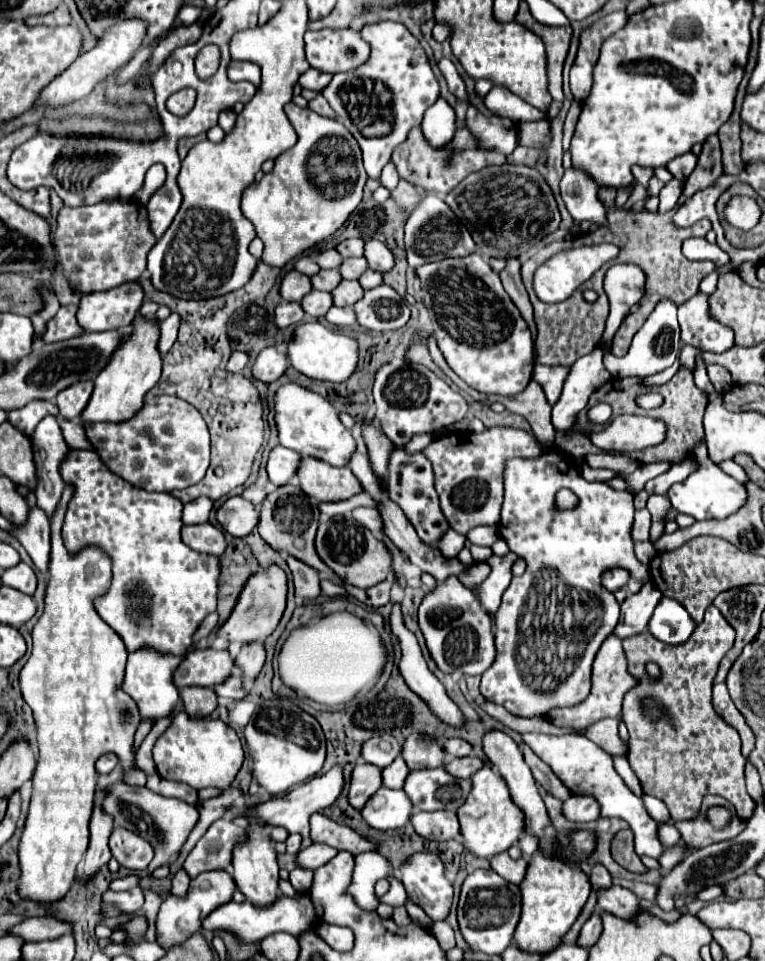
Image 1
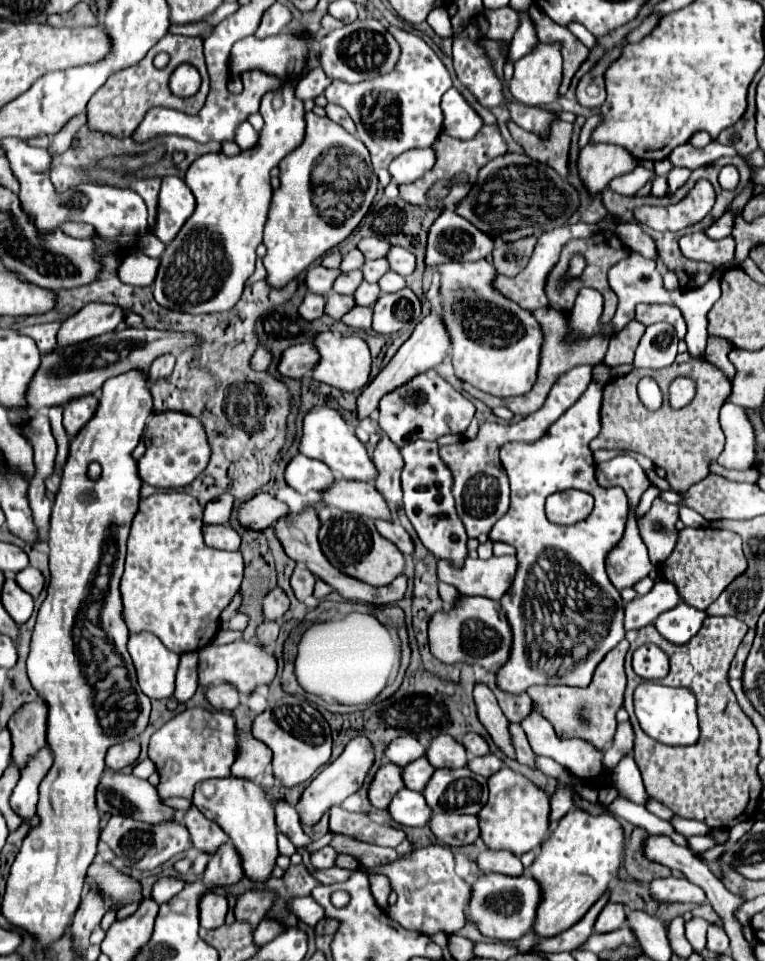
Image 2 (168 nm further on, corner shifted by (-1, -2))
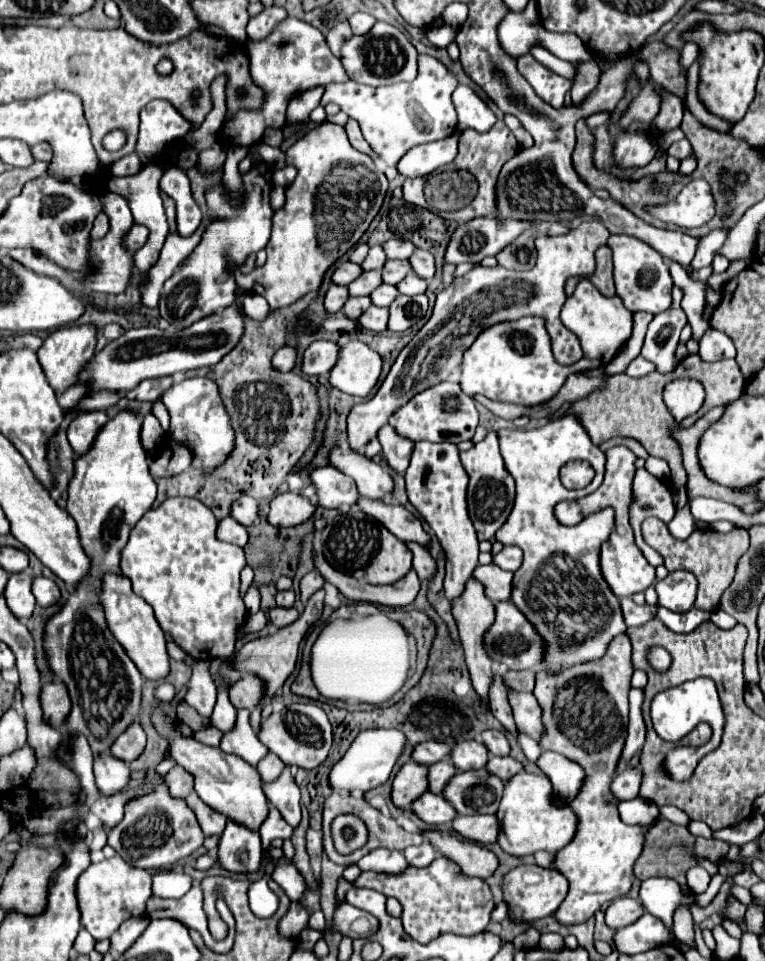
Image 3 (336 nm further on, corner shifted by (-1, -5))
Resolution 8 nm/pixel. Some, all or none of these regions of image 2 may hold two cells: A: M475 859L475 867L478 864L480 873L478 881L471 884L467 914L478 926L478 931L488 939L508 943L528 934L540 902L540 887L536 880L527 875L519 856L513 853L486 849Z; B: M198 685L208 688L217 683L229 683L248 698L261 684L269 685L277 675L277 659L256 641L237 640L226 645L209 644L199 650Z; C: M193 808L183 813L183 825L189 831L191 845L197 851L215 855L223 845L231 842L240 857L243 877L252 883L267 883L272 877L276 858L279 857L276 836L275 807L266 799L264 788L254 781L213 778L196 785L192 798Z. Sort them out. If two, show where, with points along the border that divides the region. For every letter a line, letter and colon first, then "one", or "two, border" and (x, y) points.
A: two, border (525, 872), (518, 876), (491, 871), (480, 873)
B: one
C: two, border (193, 806), (202, 815), (213, 820), (229, 841)

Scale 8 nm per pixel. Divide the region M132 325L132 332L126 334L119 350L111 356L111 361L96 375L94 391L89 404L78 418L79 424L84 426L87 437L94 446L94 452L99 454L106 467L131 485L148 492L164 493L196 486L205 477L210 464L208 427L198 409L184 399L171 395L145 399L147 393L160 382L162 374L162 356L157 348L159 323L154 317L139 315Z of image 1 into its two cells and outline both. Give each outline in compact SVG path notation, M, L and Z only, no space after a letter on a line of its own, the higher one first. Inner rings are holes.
M138 316L133 322L134 329L126 334L120 343L119 350L111 356L111 361L106 364L99 375L94 379L89 404L84 408L79 424L82 426L95 423L123 423L133 419L143 409L145 397L162 374L162 356L159 354L157 343L159 339L159 323L153 318Z
M157 395L145 399L143 409L123 423L95 423L84 426L94 452L105 462L113 473L131 483L131 485L148 492L164 492L186 489L196 486L203 480L210 464L210 433L205 420L197 408L179 399L177 396Z

